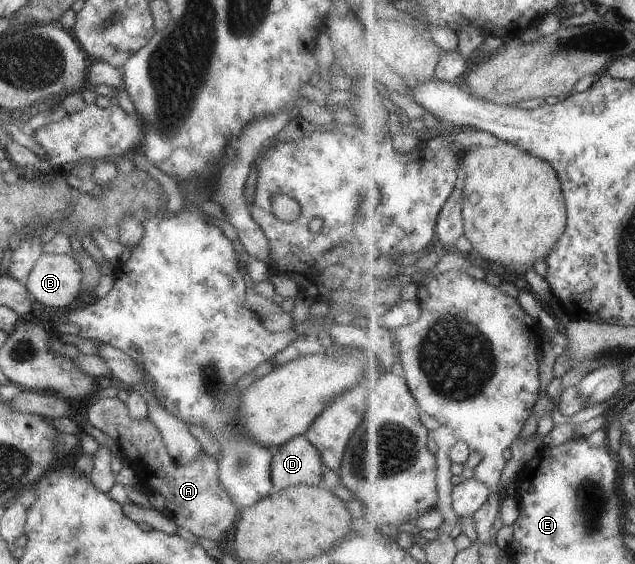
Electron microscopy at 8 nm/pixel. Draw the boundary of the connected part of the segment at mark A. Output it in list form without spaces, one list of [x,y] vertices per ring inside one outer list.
[[[116,397],[98,398],[83,407],[85,420],[113,439],[119,448],[122,461],[132,463],[135,479],[145,493],[156,491],[163,495],[164,507],[161,514],[176,527],[192,533],[194,537],[203,537],[216,541],[224,531],[232,528],[238,511],[229,500],[216,475],[217,464],[212,457],[201,452],[190,463],[181,464],[167,454],[164,442],[156,426],[147,418],[134,419],[126,411],[125,403]]]

